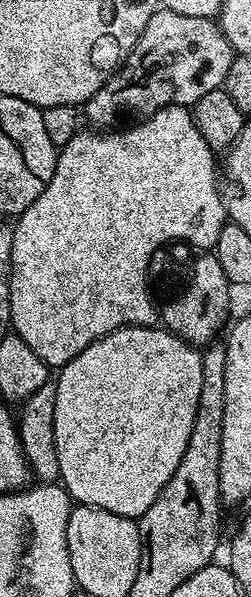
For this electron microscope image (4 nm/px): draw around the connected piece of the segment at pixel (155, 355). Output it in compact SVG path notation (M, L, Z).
M123 326L119 330L101 336L85 352L73 356L58 371L59 378L54 379L57 404L53 412L53 432L57 440L57 464L59 465L59 482L64 490L80 506L96 506L105 512L113 512L117 516L139 519L142 514L157 500L161 488L169 484L173 472L177 472L177 464L181 464L181 456L185 456L185 448L189 444L189 436L193 432L193 420L197 416L197 404L201 400L201 384L203 383L203 355L191 343L172 334L166 328L153 326Z

